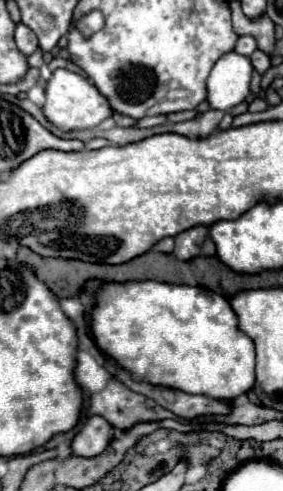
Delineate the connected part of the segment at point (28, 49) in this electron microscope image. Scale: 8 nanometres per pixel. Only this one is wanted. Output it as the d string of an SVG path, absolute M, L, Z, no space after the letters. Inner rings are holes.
M18 23L16 25L16 45L18 49L24 53L24 55L32 55L36 49L38 49L38 39L34 35L34 31L30 27L26 27L24 23Z

